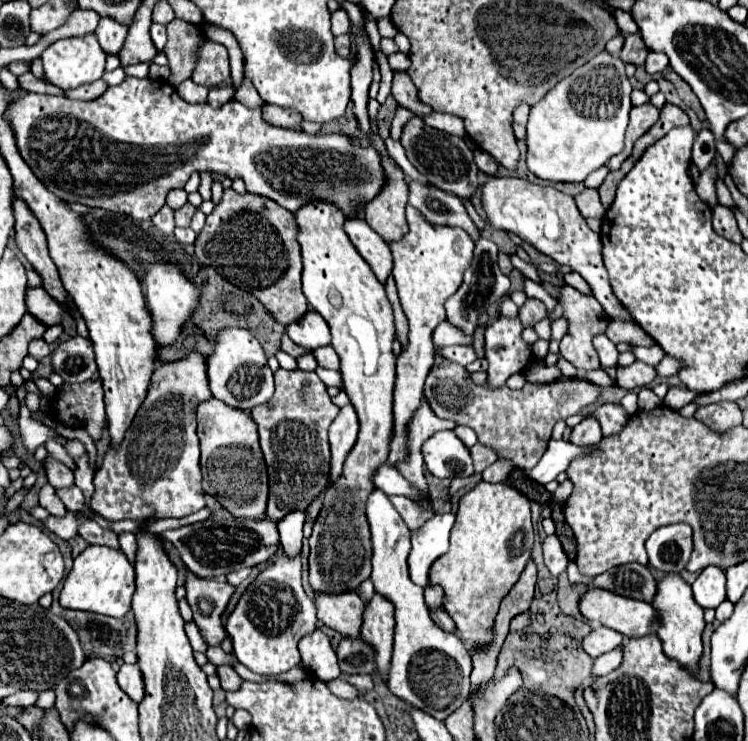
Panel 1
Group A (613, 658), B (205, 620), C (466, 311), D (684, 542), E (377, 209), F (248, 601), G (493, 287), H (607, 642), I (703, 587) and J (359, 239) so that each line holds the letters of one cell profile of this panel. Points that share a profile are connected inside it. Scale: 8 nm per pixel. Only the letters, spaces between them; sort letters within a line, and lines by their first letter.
A
B
C G
D
E
F
H
I
J

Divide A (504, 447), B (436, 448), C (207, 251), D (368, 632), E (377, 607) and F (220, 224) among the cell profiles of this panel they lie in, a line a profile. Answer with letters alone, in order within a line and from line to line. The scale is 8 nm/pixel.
A
B
C F
D E

